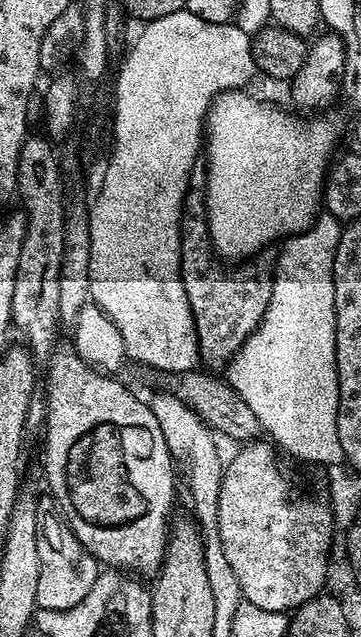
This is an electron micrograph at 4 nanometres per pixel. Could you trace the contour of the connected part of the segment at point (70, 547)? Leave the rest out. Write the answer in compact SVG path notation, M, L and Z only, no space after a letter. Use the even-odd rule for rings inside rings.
M43 497L38 500L37 554L39 556L39 581L37 582L36 606L47 610L69 610L81 603L94 586L101 567L66 523L56 502Z

